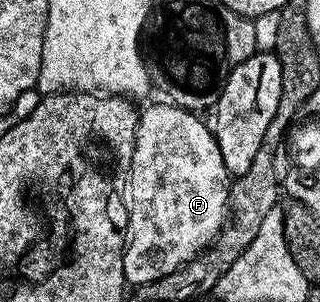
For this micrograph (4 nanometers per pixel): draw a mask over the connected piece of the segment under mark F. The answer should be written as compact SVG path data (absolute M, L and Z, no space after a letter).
M163 102L164 104L152 104L148 109L141 111L138 116L138 130L134 138L134 158L131 172L128 174L126 199L128 206L128 231L124 241L124 278L129 285L137 286L154 282L155 279L167 276L172 271L180 269L190 262L192 257L203 252L209 245L216 243L216 237L220 235L225 220L229 217L228 195L230 177L226 170L226 162L222 162L222 150L218 150L218 142L213 129L203 124L201 117L194 112L188 112L177 104Z

